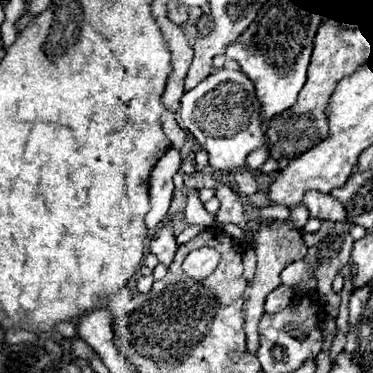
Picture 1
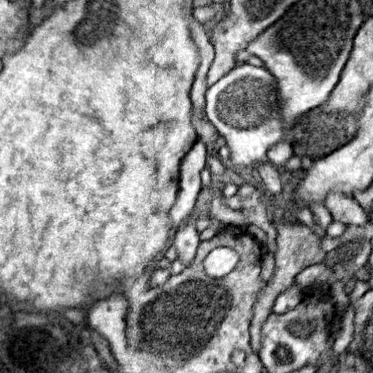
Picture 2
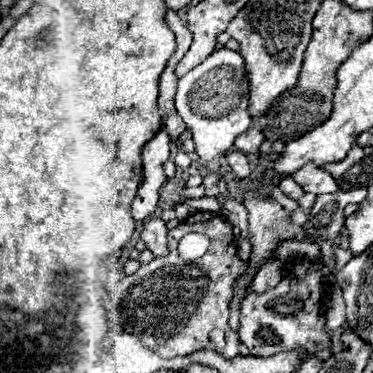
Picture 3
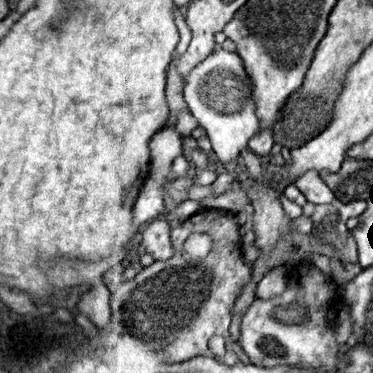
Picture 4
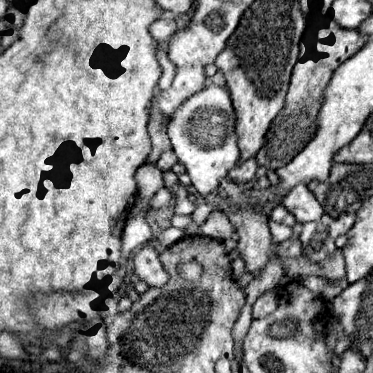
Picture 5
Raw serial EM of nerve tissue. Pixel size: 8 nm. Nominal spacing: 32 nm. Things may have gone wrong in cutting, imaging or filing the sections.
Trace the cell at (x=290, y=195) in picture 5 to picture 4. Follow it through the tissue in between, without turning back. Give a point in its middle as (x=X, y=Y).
(x=314, y=187)

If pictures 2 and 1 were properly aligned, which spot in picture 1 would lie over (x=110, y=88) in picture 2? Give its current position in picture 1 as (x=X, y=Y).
(x=78, y=93)

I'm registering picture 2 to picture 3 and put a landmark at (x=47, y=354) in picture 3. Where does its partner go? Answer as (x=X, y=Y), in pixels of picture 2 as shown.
(x=55, y=346)

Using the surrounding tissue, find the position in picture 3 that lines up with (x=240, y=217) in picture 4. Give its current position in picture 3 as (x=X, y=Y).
(x=232, y=217)

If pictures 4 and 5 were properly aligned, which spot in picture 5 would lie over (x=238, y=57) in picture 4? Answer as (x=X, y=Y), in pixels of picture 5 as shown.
(x=227, y=91)

